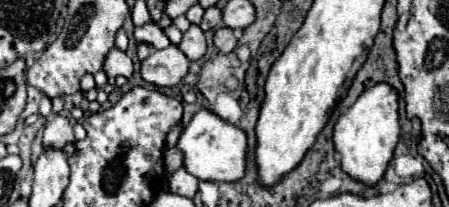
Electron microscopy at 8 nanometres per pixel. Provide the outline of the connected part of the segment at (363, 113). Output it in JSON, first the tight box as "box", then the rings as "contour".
{"box":[333,84,401,188],"contour":[[[377,84],[365,90],[357,98],[357,102],[345,114],[339,116],[333,128],[333,144],[341,156],[341,168],[349,178],[363,182],[369,188],[377,186],[383,180],[385,168],[393,158],[393,150],[399,142],[401,132],[397,108],[397,92],[391,86]]]}

